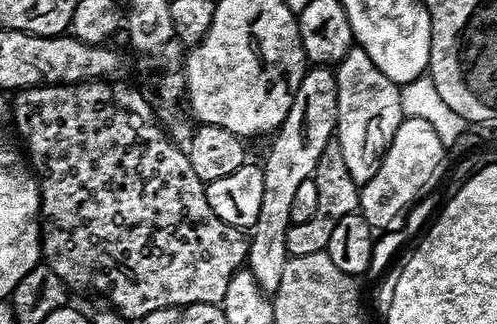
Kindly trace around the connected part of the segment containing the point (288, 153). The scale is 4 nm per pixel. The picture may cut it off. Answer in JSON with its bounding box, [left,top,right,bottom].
[245,65,338,296]

